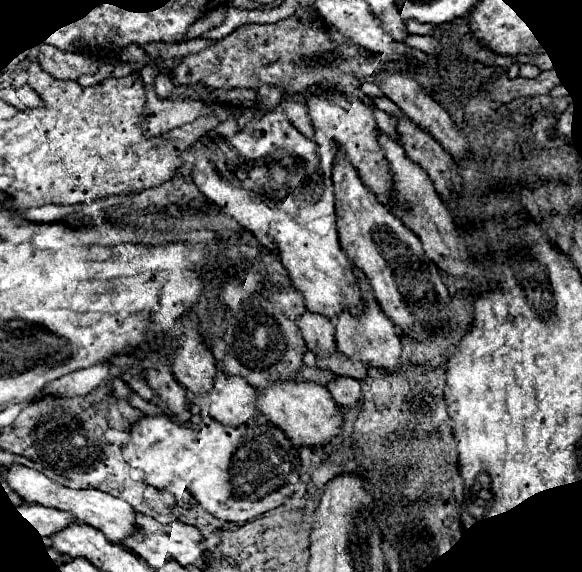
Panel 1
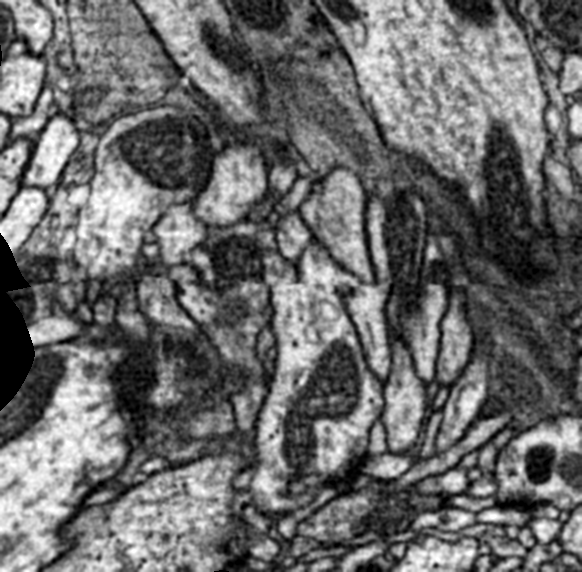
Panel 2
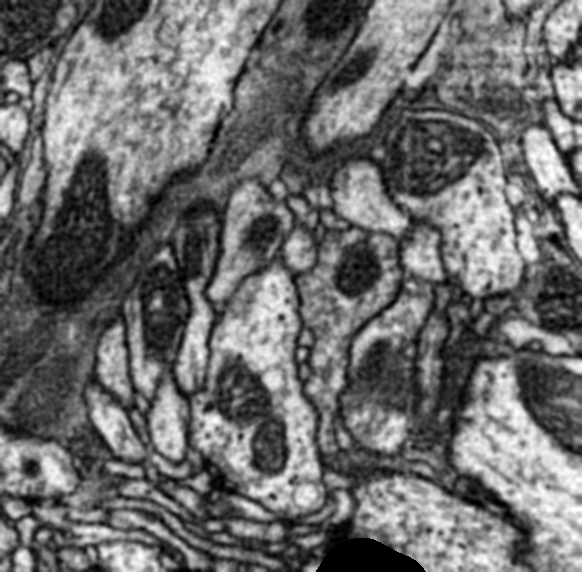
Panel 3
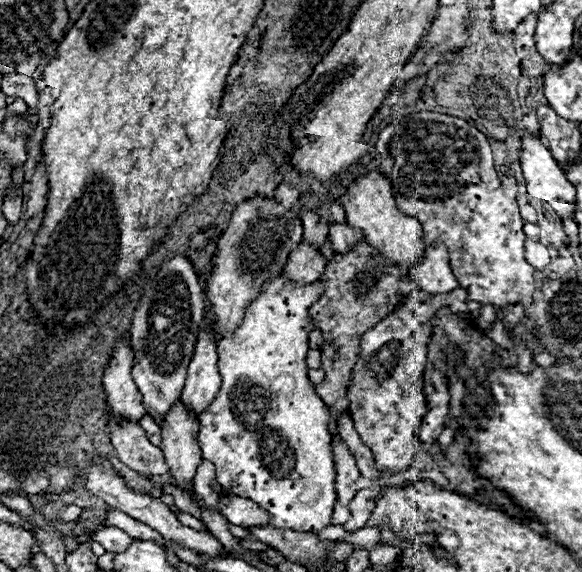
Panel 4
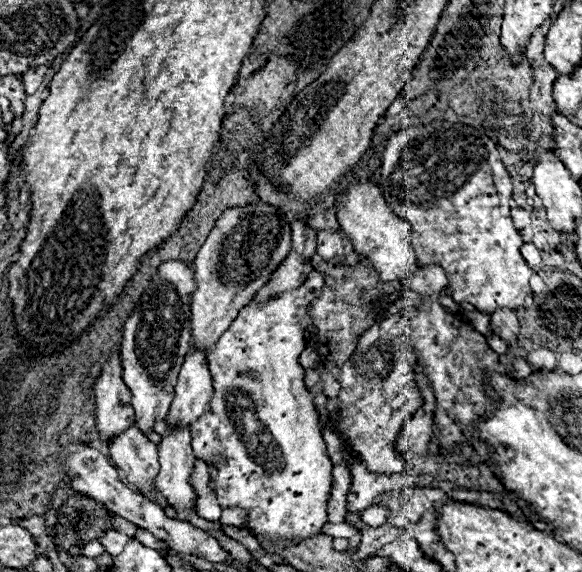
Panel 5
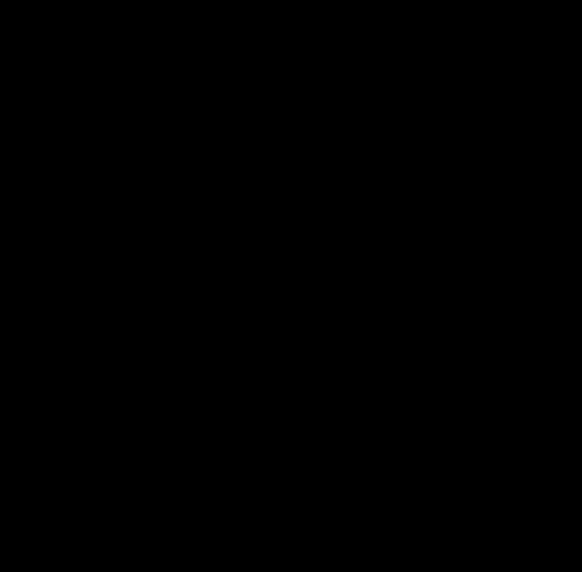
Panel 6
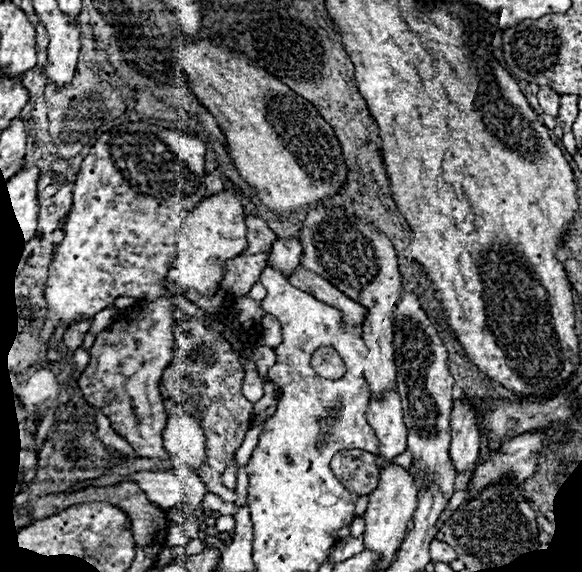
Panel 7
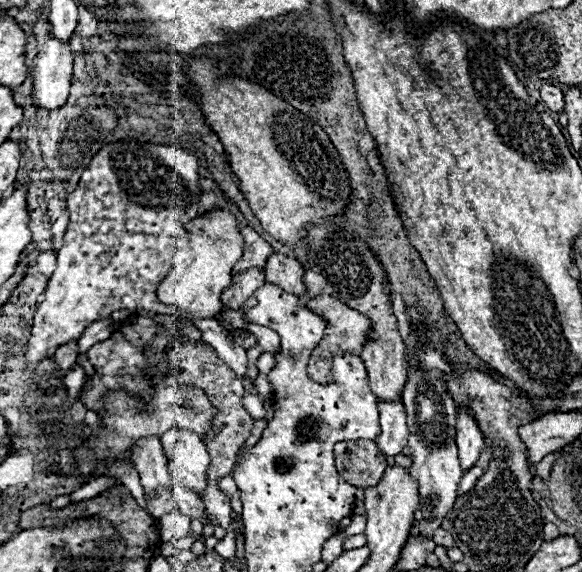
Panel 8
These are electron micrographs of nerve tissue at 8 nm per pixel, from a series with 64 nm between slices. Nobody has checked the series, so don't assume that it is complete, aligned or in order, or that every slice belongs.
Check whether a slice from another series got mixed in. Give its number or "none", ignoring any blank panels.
none

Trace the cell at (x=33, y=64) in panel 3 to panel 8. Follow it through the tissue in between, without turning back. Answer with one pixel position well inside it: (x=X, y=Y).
(x=553, y=97)

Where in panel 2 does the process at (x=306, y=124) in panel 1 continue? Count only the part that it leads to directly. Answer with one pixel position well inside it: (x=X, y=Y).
(x=378, y=445)

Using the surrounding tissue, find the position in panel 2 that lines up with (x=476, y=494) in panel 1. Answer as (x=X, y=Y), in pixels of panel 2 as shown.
(x=334, y=6)

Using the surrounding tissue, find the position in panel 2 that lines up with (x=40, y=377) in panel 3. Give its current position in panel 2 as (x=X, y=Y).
(x=528, y=377)

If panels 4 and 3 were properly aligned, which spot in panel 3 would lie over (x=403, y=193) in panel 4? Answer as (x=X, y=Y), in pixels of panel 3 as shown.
(x=394, y=190)

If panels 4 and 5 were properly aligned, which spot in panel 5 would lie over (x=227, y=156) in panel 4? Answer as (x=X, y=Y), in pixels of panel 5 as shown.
(x=218, y=153)

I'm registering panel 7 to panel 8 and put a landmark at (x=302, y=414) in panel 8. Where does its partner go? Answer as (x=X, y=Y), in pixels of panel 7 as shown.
(x=306, y=404)

